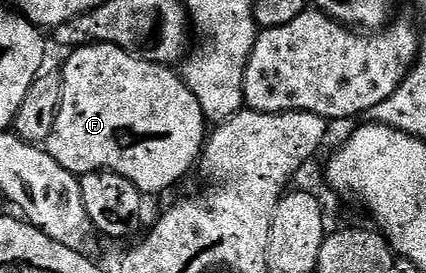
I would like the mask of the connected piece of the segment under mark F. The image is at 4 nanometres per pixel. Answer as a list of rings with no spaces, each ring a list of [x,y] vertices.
[[[98,44],[97,46],[78,46],[71,51],[72,54],[64,62],[62,77],[64,87],[62,88],[62,100],[60,101],[60,111],[54,120],[54,132],[50,132],[46,148],[62,168],[66,168],[71,174],[83,176],[93,174],[96,170],[109,170],[118,176],[126,176],[134,185],[143,190],[145,195],[160,194],[163,190],[171,188],[175,182],[180,182],[192,170],[192,165],[199,163],[202,158],[202,151],[206,145],[206,119],[194,92],[184,83],[183,77],[175,69],[160,66],[156,62],[147,62],[141,58],[135,58],[132,54],[127,54],[122,48],[111,46],[110,44]]]

